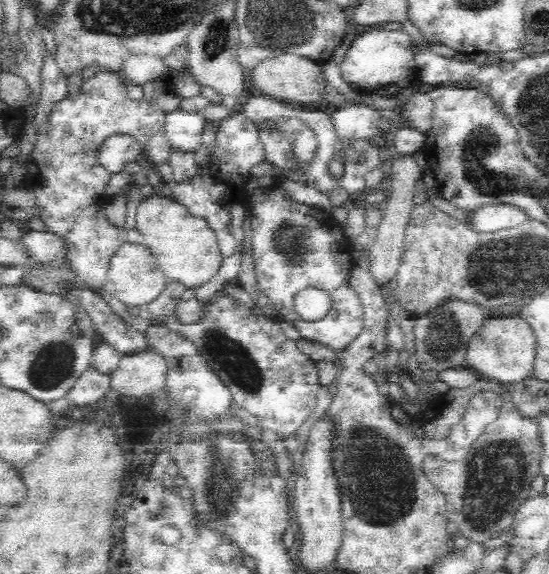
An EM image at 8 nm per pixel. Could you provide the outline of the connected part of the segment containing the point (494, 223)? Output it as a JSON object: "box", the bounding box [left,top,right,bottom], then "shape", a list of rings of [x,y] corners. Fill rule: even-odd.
{"box":[469,205,527,234],"shape":[[[489,205],[472,212],[469,225],[479,233],[491,234],[498,230],[513,228],[523,224],[527,215],[516,206]]]}

